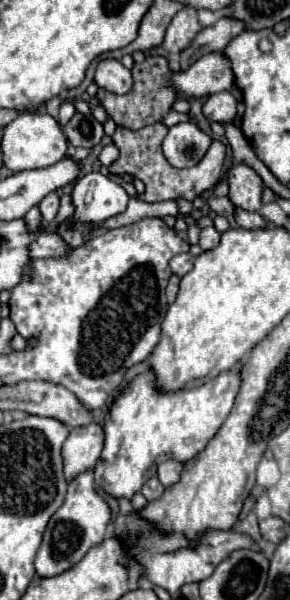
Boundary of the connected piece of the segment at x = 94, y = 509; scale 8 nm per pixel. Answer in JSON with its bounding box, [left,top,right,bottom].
[36,474,110,578]

